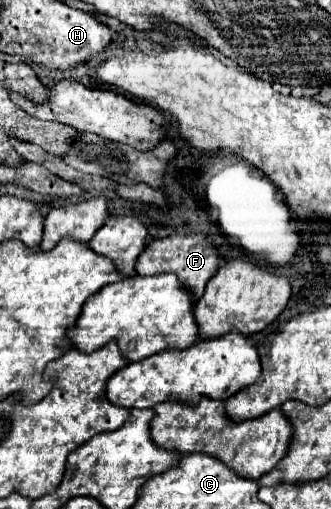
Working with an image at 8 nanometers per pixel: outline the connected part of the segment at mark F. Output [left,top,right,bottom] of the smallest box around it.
[136,234,220,300]

